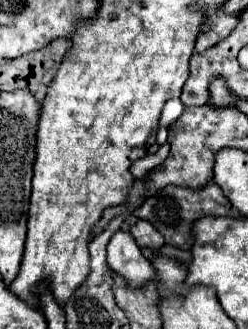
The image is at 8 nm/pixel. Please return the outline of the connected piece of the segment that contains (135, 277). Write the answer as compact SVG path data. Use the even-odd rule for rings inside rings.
M121 229L115 231L107 243L107 263L133 287L137 287L139 283L147 283L155 277L151 261L143 257L131 235Z

